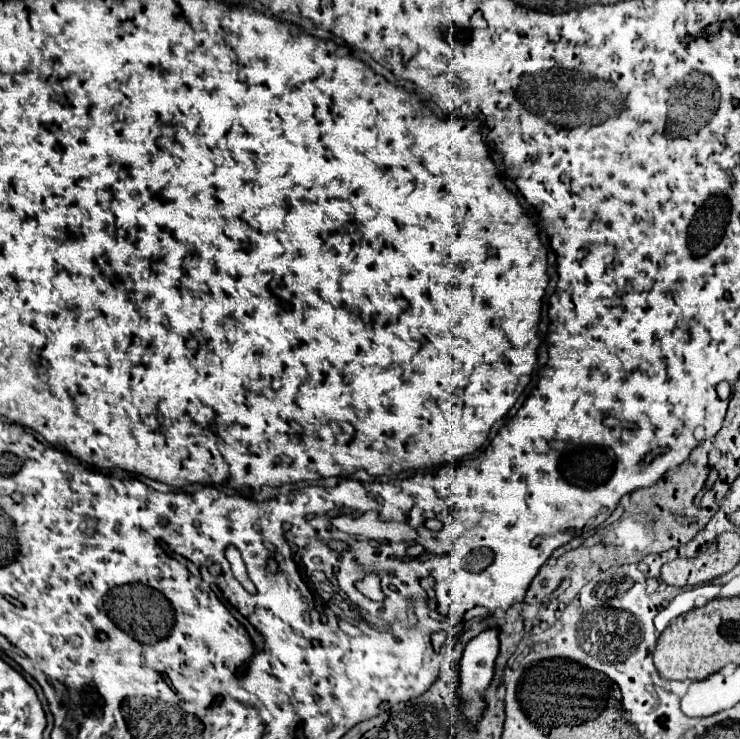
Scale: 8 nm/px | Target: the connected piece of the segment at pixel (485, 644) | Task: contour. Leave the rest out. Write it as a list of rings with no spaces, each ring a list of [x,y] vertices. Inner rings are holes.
[[[486,630],[464,648],[460,662],[460,696],[464,700],[464,714],[470,722],[476,722],[484,712],[486,704],[482,692],[492,680],[498,644],[498,630]]]

